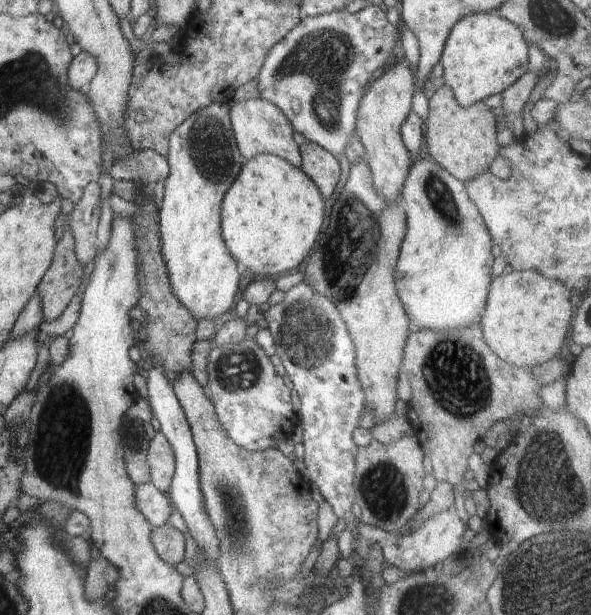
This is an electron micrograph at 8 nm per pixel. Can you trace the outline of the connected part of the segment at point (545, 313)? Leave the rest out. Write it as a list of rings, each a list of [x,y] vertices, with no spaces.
[[[507,270],[499,277],[491,281],[488,288],[488,301],[486,311],[482,318],[483,333],[487,339],[487,345],[493,353],[497,353],[509,366],[519,366],[525,369],[534,369],[535,365],[544,365],[545,361],[555,358],[561,351],[565,337],[571,327],[573,319],[571,292],[561,281],[554,278],[544,277],[537,271]]]

